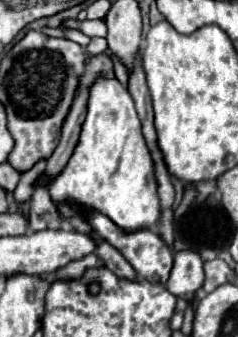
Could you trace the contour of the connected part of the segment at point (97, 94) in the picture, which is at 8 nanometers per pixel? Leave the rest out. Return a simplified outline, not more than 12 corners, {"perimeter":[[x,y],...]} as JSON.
{"perimeter":[[117,79],[91,85],[55,205],[125,233],[161,215],[153,159]]}

